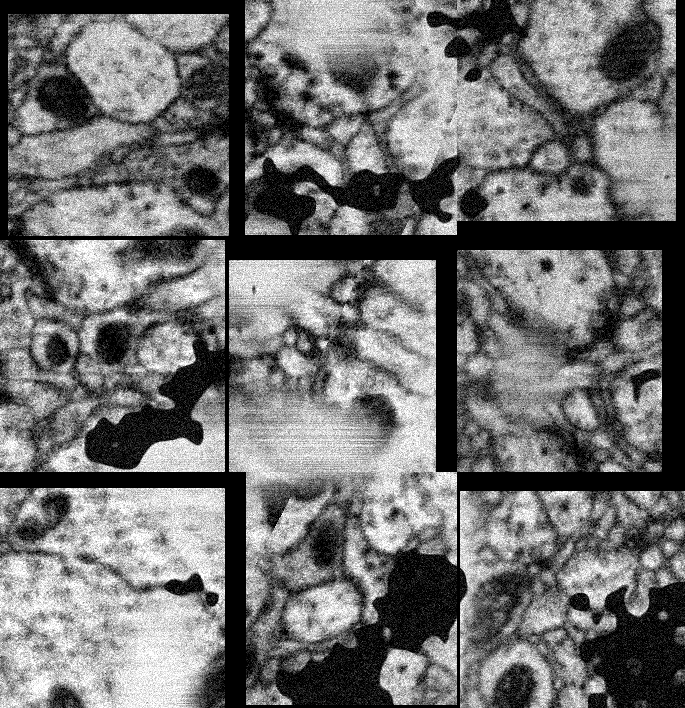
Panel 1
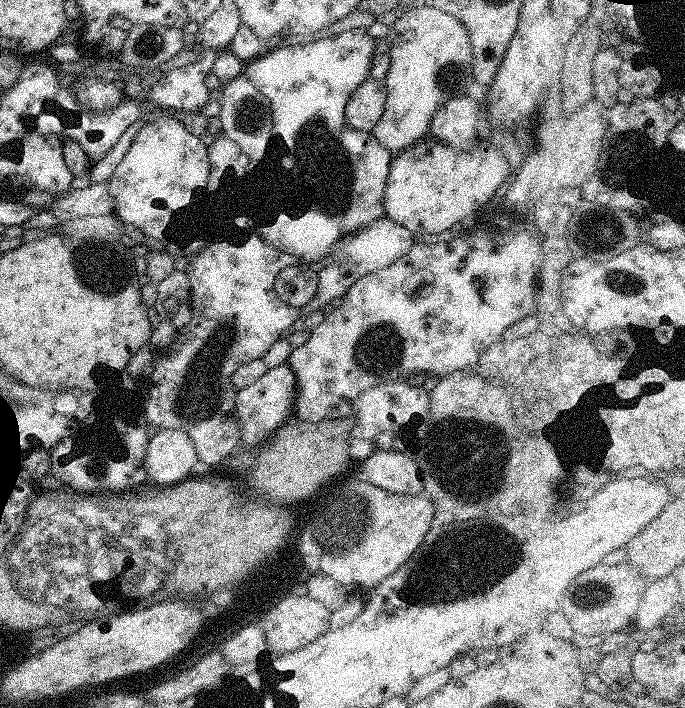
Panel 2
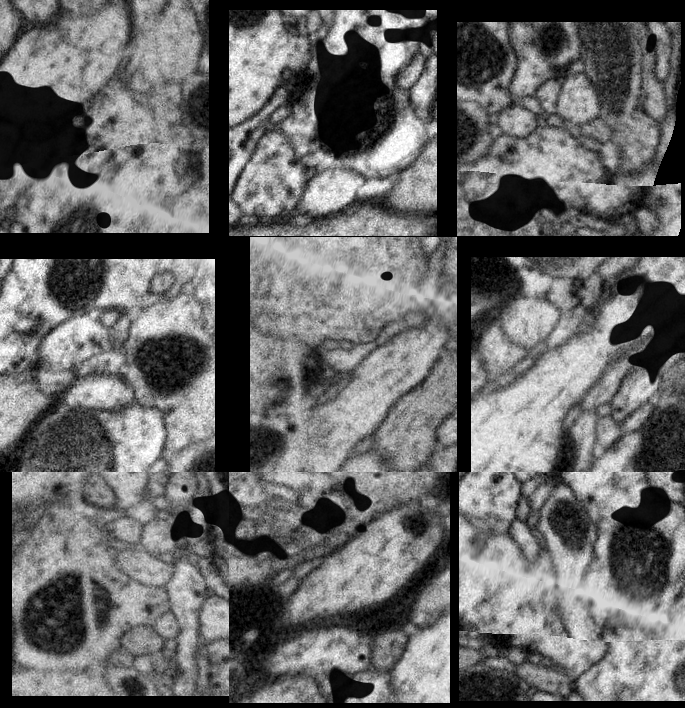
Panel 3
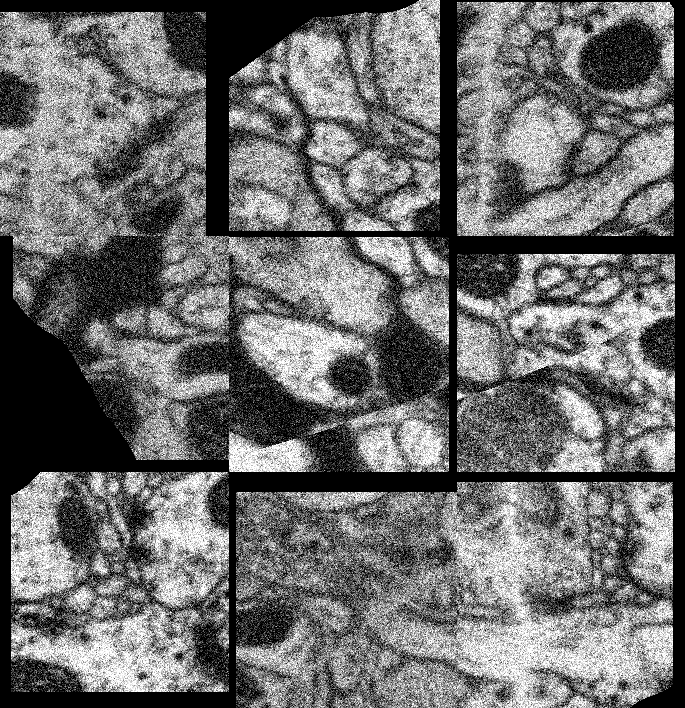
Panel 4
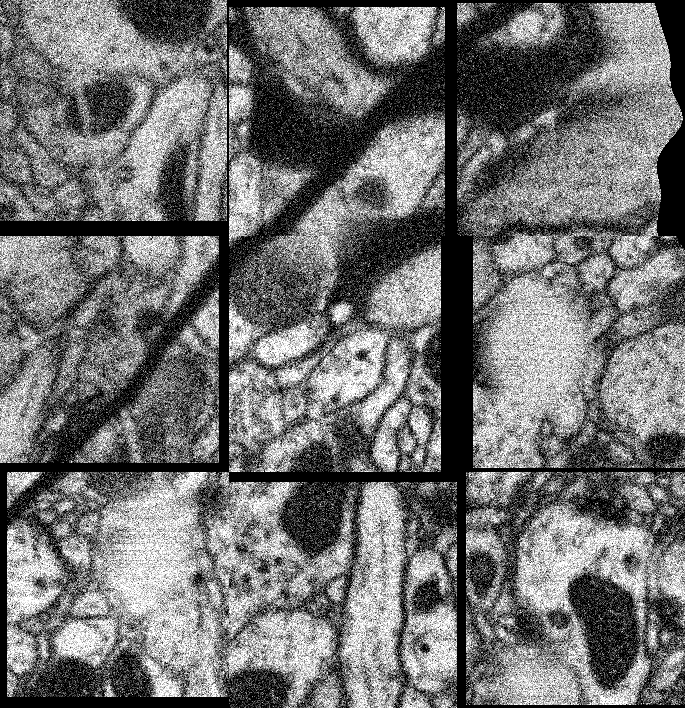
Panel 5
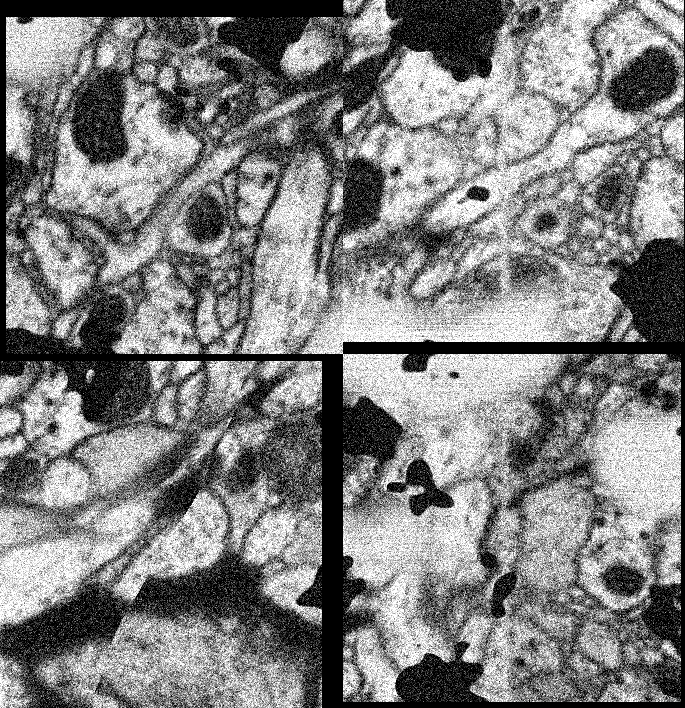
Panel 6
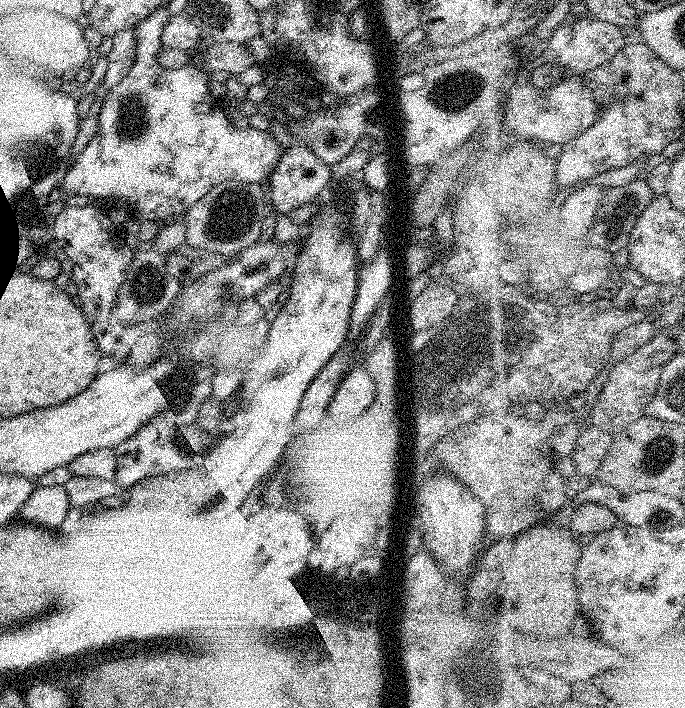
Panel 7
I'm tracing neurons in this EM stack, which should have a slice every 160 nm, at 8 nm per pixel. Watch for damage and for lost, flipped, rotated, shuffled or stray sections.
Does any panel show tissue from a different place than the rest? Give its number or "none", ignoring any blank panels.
1

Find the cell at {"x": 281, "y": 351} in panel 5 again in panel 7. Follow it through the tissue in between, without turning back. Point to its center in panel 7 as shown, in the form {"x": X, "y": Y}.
{"x": 356, "y": 391}

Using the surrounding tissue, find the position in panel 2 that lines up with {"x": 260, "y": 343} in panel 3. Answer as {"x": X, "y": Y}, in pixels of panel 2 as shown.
{"x": 509, "y": 455}

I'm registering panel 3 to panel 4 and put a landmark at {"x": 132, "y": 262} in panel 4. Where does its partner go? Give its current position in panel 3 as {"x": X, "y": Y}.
{"x": 557, "y": 419}

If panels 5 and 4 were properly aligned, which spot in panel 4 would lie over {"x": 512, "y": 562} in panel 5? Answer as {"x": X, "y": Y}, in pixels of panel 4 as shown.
{"x": 223, "y": 597}

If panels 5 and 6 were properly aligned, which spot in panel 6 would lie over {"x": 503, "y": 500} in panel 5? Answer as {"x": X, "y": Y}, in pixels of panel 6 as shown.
{"x": 173, "y": 247}

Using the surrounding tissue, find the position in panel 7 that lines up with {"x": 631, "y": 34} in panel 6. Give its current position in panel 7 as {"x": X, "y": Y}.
{"x": 631, "y": 70}

